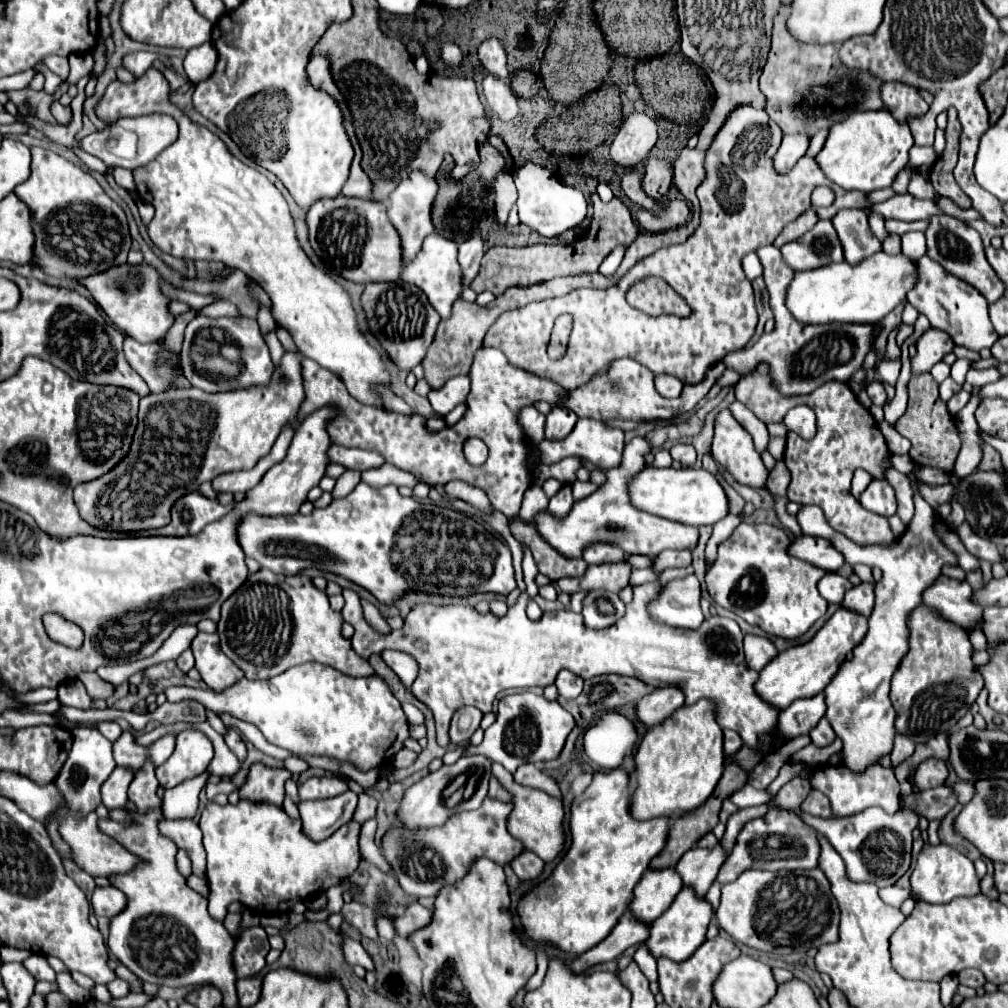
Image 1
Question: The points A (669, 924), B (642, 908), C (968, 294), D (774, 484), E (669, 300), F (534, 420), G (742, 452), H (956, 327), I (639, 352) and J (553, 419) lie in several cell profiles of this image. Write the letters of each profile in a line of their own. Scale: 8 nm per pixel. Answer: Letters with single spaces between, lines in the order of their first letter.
A
B
C H
D
E
F
G
I
J

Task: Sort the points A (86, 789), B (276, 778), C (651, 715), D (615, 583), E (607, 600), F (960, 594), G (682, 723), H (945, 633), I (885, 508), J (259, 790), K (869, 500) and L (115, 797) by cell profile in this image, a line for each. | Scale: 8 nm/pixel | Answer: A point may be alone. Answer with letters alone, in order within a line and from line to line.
A
B J
C
D
E
F
G
H
I K
L

